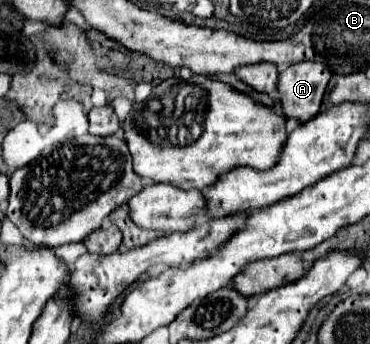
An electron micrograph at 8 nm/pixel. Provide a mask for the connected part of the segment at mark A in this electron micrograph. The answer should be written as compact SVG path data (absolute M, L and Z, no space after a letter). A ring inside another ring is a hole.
M295 63L279 73L279 103L287 119L305 123L321 111L321 101L331 79L329 67L323 63Z

